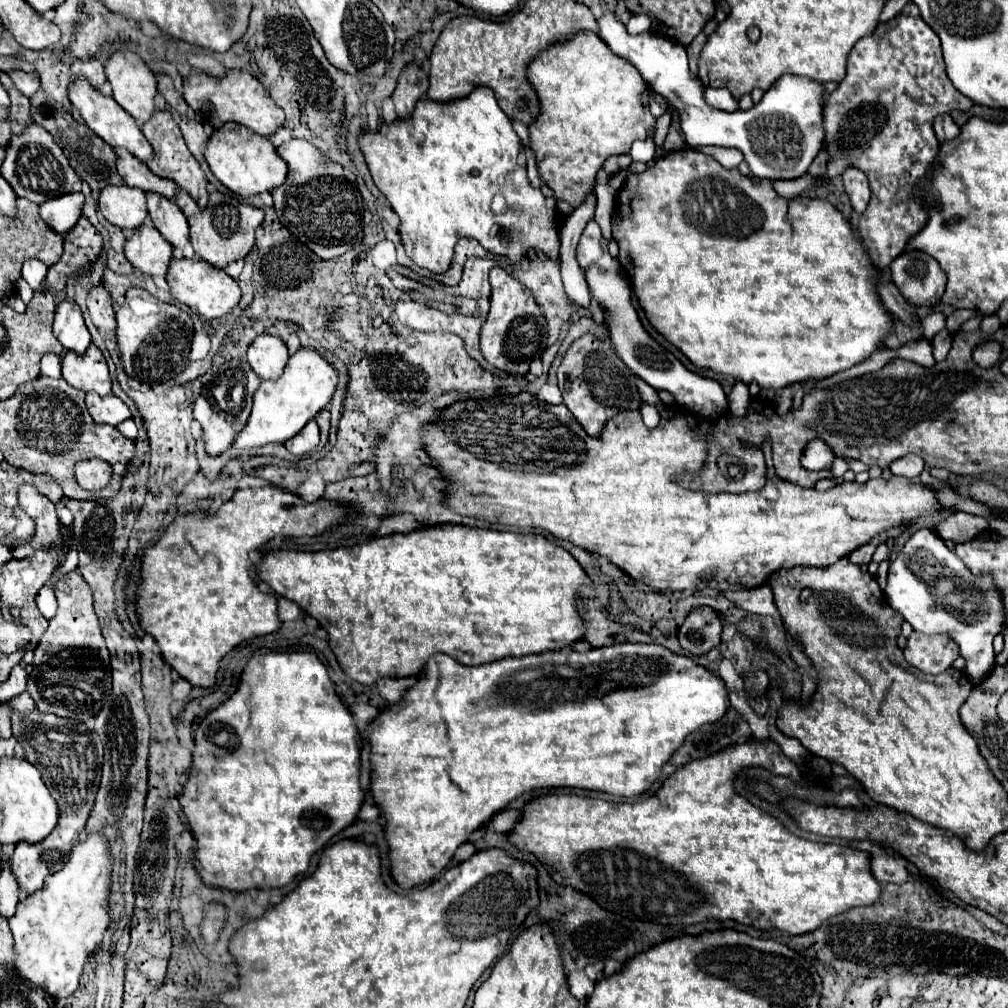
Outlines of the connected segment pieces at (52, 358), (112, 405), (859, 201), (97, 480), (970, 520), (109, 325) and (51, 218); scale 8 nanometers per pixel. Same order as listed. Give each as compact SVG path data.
M44 355L44 359L40 361L40 375L62 377L60 375L60 357L58 355Z
M86 393L86 407L96 423L118 425L130 417L130 409L116 395L100 397L96 393Z
M852 167L852 169L846 169L842 173L842 179L844 179L844 189L850 197L852 207L858 213L862 213L868 207L868 201L870 201L870 187L868 187L866 175L860 169Z
M92 459L92 461L80 461L76 463L76 481L86 491L100 491L110 483L112 467L108 467L106 461Z
M956 511L948 519L938 521L936 531L942 539L952 539L954 543L966 543L978 537L984 531L984 527L980 523L980 517L972 517L968 513Z
M98 285L98 287L90 289L86 303L88 303L88 311L90 311L90 317L92 317L94 325L96 325L100 331L114 333L114 329L116 329L116 319L114 319L114 311L112 311L110 293L108 293L102 285Z
M70 193L56 199L50 199L40 205L40 217L56 231L56 233L68 233L80 219L84 207L84 195L82 193Z

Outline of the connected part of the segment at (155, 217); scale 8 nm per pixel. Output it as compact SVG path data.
M146 195L148 197L148 215L154 227L162 233L162 237L174 245L184 247L188 243L188 221L180 207L172 199L164 199L162 195Z

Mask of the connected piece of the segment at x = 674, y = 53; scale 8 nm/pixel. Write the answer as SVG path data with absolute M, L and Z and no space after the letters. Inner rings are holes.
M604 13L598 19L598 27L602 41L606 41L616 55L628 59L640 71L644 81L666 99L668 109L672 109L680 119L680 129L688 145L736 147L744 153L750 171L758 179L798 179L808 171L824 141L822 107L828 93L820 83L796 75L784 75L752 109L738 109L734 113L716 111L704 101L704 85L700 79L690 75L684 45L650 31L630 35L614 13Z

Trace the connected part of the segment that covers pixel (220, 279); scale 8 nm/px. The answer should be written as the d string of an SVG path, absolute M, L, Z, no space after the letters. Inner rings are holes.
M172 257L166 273L166 281L170 287L170 295L178 299L180 303L188 305L190 309L196 309L198 315L204 319L220 319L230 313L232 307L238 305L240 301L240 287L238 283L226 275L222 269L212 267L210 263L204 263L202 259L176 259Z

